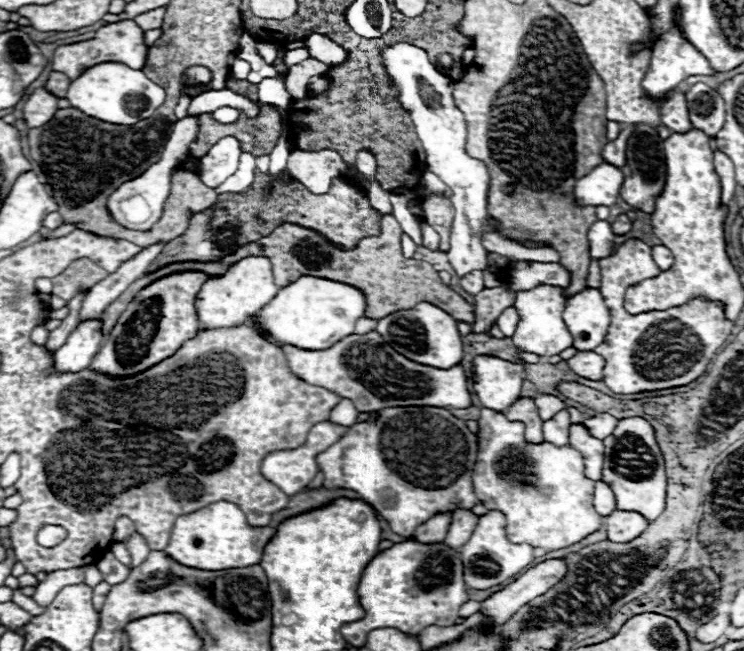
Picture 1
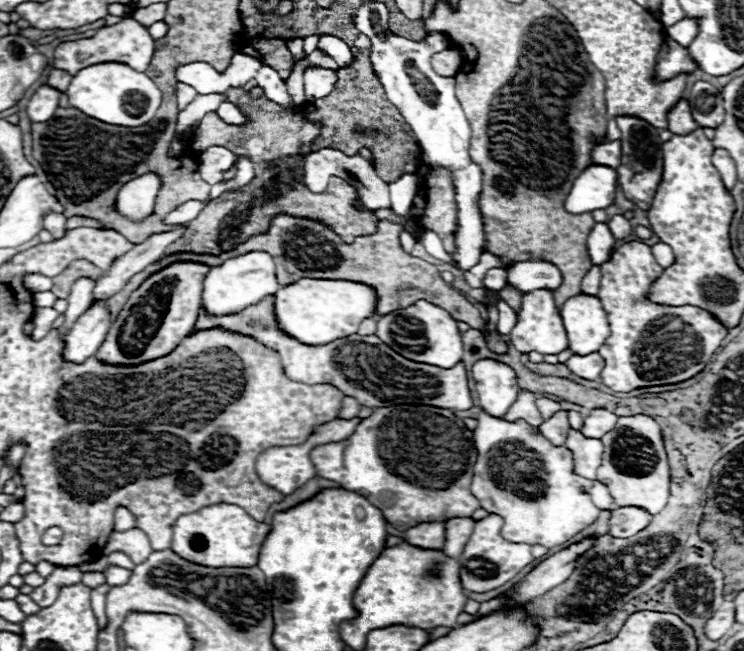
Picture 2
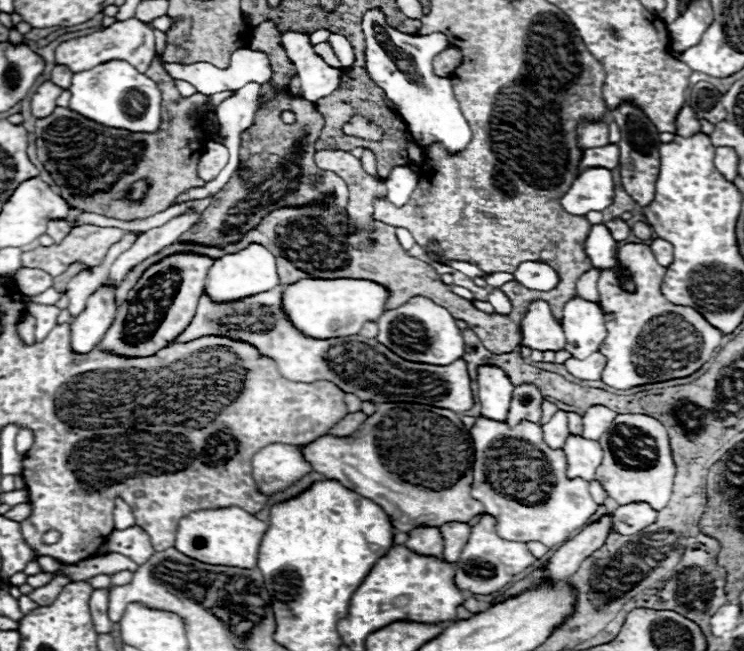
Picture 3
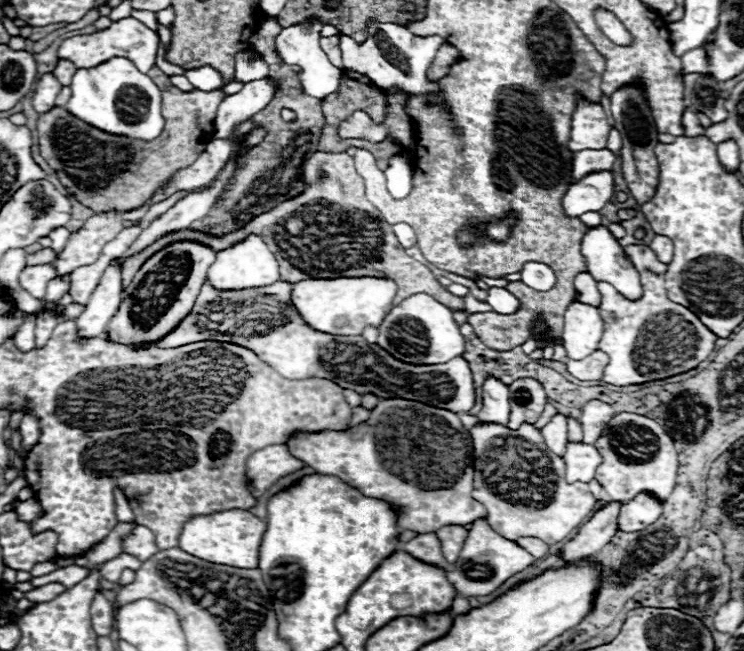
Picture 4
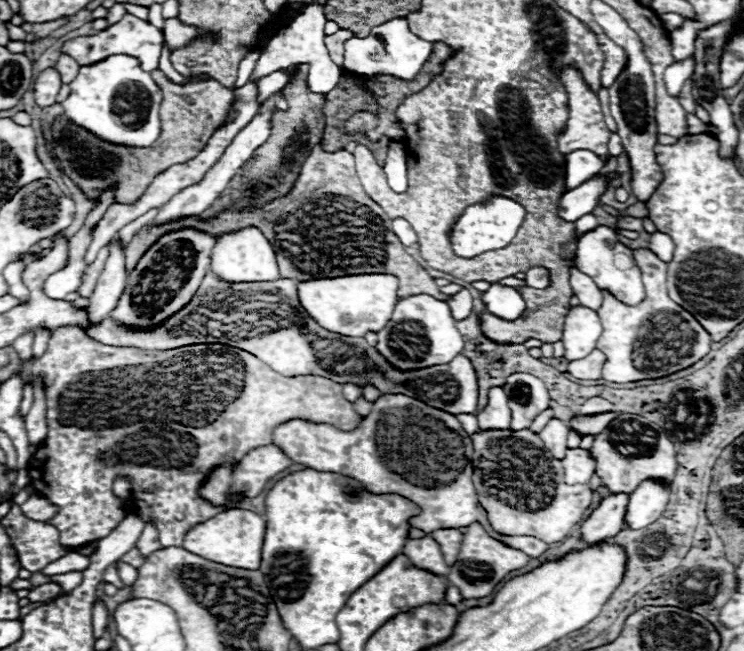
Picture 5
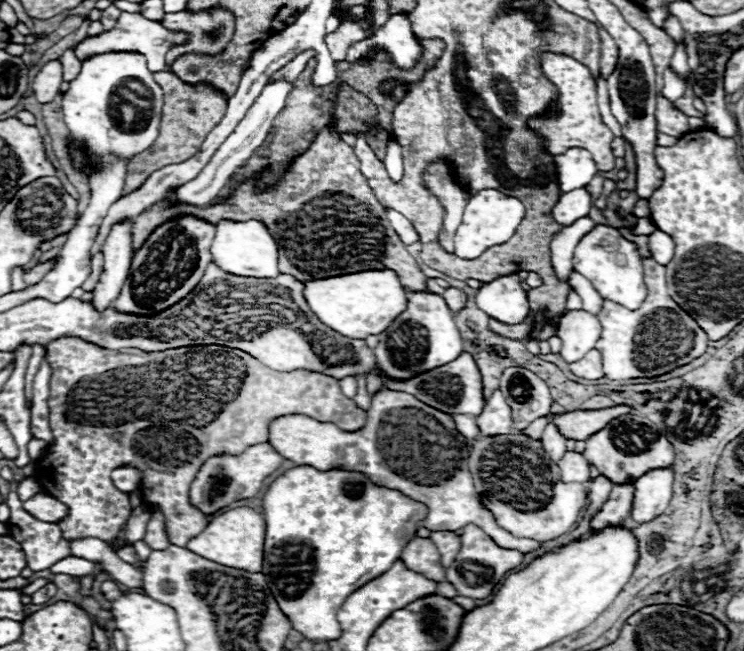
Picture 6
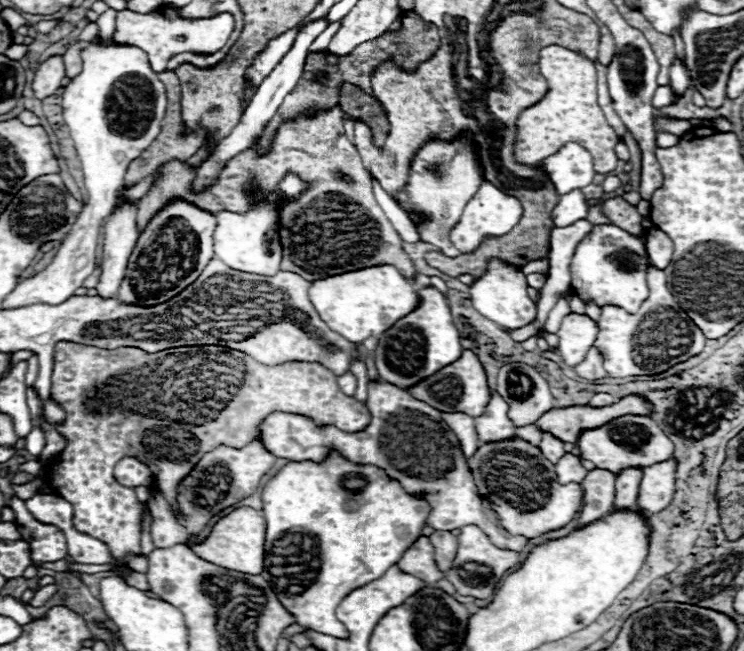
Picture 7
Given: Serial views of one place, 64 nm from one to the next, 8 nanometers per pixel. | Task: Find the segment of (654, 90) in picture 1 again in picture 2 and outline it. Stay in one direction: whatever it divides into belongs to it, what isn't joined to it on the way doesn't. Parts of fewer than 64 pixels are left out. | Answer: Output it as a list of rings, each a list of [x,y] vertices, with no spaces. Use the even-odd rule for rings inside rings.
[[[666,34],[660,56],[656,58],[656,82],[668,82],[678,74],[692,74],[696,70],[698,64],[688,56],[688,48],[680,48],[680,44]]]

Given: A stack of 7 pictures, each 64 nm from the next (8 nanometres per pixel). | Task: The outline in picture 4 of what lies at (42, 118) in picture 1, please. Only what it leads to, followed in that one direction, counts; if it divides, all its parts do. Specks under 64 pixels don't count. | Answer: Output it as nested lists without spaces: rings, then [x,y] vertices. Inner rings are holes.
[[[44,74],[38,84],[36,84],[36,90],[34,90],[34,96],[32,96],[32,106],[38,114],[46,114],[50,112],[56,104],[56,96],[60,92],[60,82],[52,76],[52,74]]]

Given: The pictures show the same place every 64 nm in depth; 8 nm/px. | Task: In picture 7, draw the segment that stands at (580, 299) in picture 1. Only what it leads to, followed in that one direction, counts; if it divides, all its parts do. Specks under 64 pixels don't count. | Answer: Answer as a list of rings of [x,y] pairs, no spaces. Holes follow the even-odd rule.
[[[570,312],[558,330],[560,346],[558,354],[568,366],[576,366],[584,360],[586,352],[594,346],[594,340],[598,336],[598,324],[586,316],[586,314],[576,314]]]

